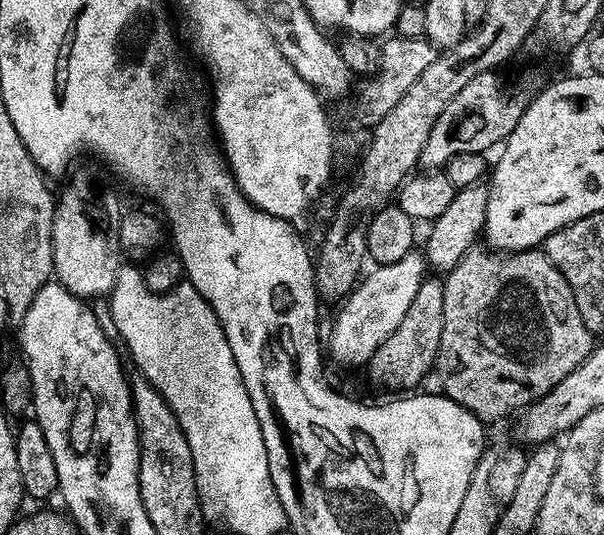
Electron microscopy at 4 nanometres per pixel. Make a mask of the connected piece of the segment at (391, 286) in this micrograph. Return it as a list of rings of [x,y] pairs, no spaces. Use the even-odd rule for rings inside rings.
[[[408,250],[403,257],[395,259],[392,263],[380,262],[376,271],[368,270],[355,284],[354,291],[342,300],[338,308],[339,316],[335,319],[335,324],[331,327],[331,355],[339,363],[344,363],[347,367],[366,365],[373,357],[374,351],[395,329],[401,325],[401,320],[409,310],[409,304],[413,301],[413,296],[417,294],[417,289],[422,285],[425,278],[425,255],[422,250]]]

